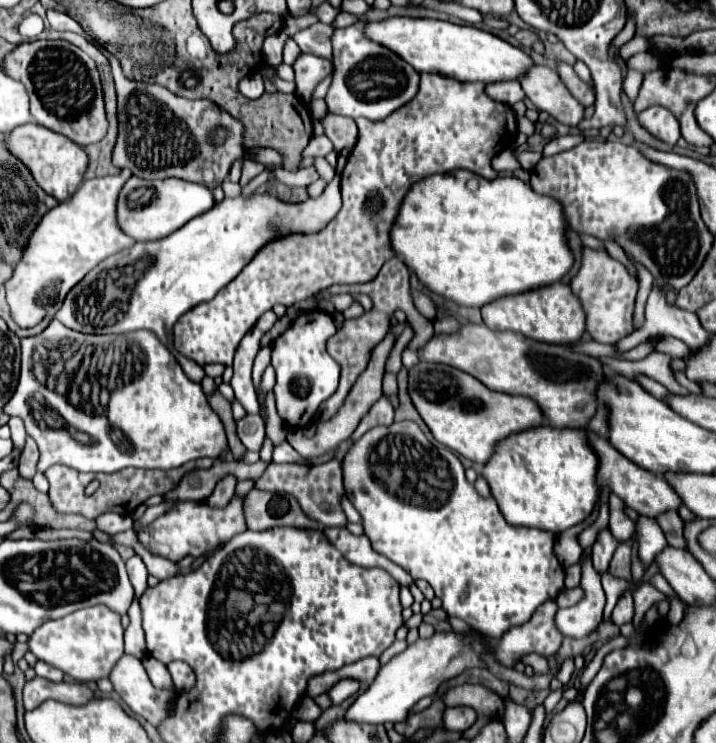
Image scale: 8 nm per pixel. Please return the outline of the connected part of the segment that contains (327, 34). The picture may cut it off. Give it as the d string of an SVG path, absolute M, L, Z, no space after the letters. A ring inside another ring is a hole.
M315 24L311 28L305 28L293 36L293 40L299 44L301 52L309 52L315 56L325 56L331 60L331 34L333 28L327 24Z

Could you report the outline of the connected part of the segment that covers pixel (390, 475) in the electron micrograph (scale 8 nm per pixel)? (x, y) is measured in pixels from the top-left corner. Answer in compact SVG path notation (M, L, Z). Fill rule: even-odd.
M403 420L367 430L349 448L341 464L343 484L363 518L365 536L371 540L371 546L411 576L427 580L435 596L443 600L443 610L449 616L457 616L475 630L499 638L511 626L529 622L537 606L549 598L557 598L563 590L563 566L553 552L555 534L507 524L497 502L491 496L481 498L465 480L459 458L445 446L429 442L415 422Z

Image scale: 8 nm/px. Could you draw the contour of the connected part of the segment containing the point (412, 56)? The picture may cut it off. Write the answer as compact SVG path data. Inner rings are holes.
M387 18L381 22L367 22L365 36L401 56L407 64L411 64L419 74L433 72L441 76L449 76L463 82L501 82L501 80L517 80L527 68L535 62L519 48L509 42L493 36L491 32L473 28L473 26L457 26L443 20L433 18Z

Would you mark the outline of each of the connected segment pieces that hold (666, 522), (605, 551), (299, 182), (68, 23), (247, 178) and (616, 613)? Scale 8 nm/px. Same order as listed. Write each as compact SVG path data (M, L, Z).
M669 510L669 512L659 514L655 520L657 520L657 524L661 526L661 530L663 530L663 534L665 534L669 546L685 548L685 538L683 538L683 520L679 518L679 514L677 514L675 510Z
M609 528L599 532L599 536L597 536L595 544L593 544L593 566L595 566L597 572L607 572L609 560L611 560L617 546L619 546L619 540L613 538Z
M313 166L311 168L301 168L297 172L285 172L283 168L275 168L275 176L277 176L279 182L283 182L289 188L305 188L319 178L319 174Z
M47 10L47 20L49 20L49 24L51 24L51 28L55 31L63 32L70 31L77 34L83 34L88 40L90 37L87 33L79 26L79 24L71 18L71 16L67 16L65 12L55 12L55 10Z
M243 158L243 174L241 174L241 186L247 186L257 174L261 174L265 170L265 166L259 166L257 160L253 158Z
M627 590L627 592L619 598L619 602L617 602L615 610L613 610L613 616L611 616L611 618L613 618L613 622L615 622L617 626L633 620L635 608L632 594L633 590Z

